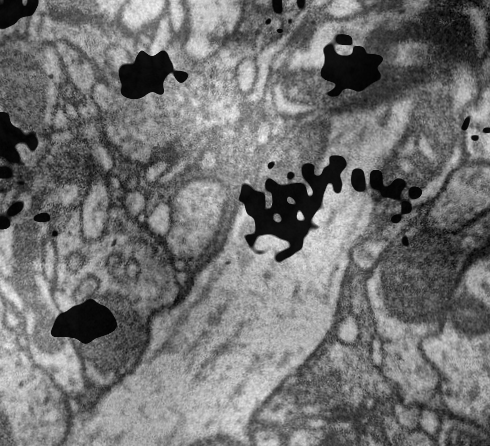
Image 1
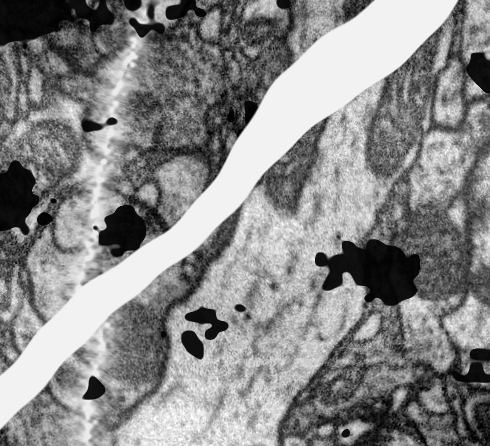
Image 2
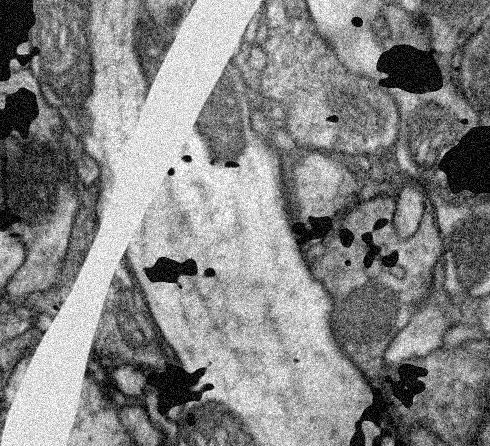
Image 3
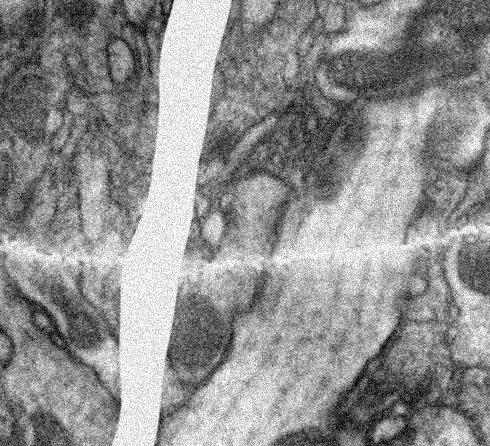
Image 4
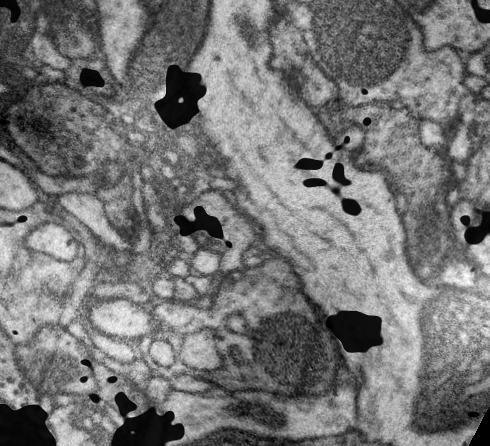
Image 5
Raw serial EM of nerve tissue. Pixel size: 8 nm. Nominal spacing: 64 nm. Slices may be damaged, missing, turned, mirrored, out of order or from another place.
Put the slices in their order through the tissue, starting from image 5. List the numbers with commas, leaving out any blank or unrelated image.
5, 4, 1, 2, 3

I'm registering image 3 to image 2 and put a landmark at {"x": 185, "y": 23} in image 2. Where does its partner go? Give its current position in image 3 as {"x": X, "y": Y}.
{"x": 305, "y": 17}

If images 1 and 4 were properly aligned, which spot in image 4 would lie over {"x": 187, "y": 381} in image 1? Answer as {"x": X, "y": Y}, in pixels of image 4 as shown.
{"x": 275, "y": 373}

